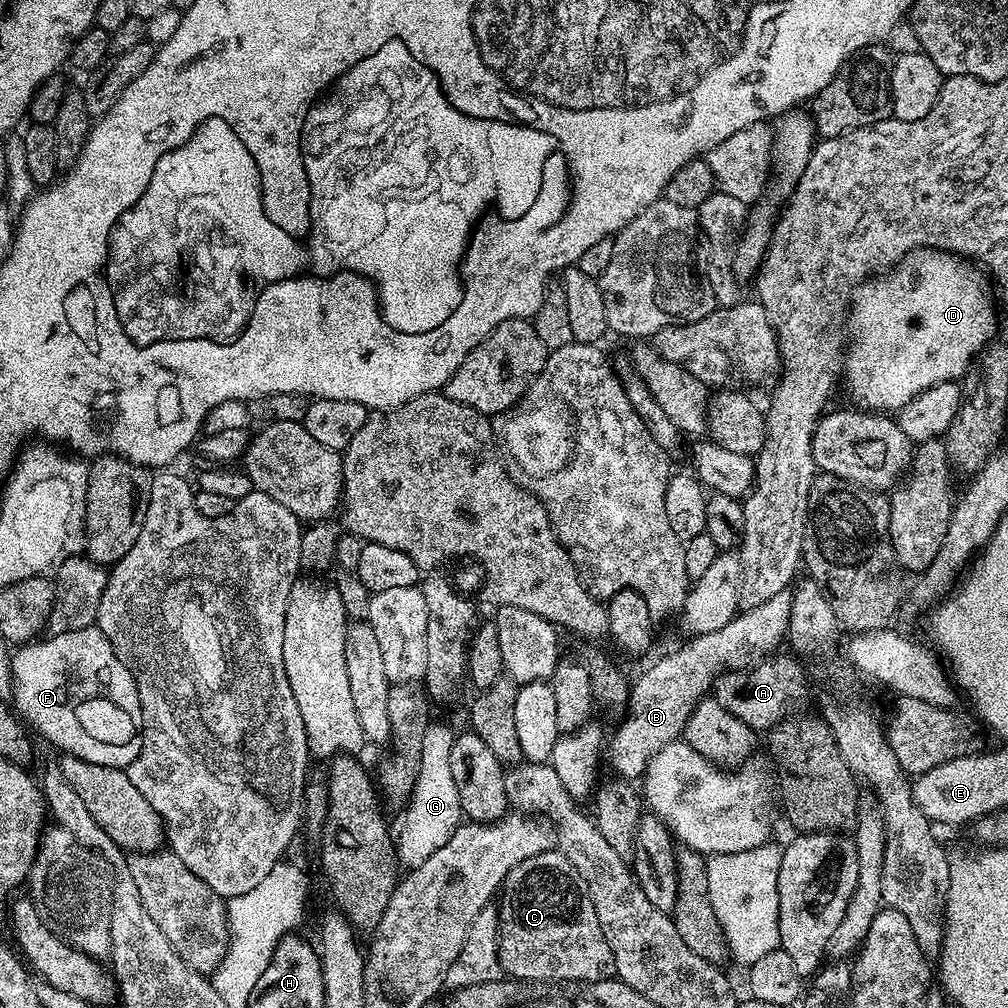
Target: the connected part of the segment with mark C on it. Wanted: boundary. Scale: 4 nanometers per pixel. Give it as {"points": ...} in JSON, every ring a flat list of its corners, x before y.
{"points":[[547,850,510,869,498,892,498,911,505,977,525,982,585,980,591,986,616,976,614,954,594,914,590,890,563,852]]}

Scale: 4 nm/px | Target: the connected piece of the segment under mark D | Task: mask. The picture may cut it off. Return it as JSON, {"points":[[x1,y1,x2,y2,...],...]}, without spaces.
{"points":[[917,248,915,252,908,253,906,262,901,263,893,270,883,273,882,278,869,278,861,281,855,291,853,291,850,301,850,339,846,344,844,370,842,373,842,380,848,383,848,388,852,391,853,398,860,403,857,405,864,410,892,410,888,408,899,410,905,408,915,396,922,394,930,386,941,384,947,380,959,381,961,379,959,376,971,364,973,367,974,361,983,352,984,347,991,344,997,335,995,303,997,304,997,301,994,299,994,288,983,267,973,266,965,257,955,252,942,252,938,248]]}

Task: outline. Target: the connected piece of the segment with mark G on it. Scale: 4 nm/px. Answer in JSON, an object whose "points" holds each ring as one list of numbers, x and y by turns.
{"points":[[436,721,429,723,423,732,422,754,415,786,412,787,405,807,400,830,397,830,394,838,397,863,403,869,414,869,423,864,428,856,432,856,450,840,450,836,462,822,463,812,458,788,450,767,450,750,453,748,455,737,455,731,452,732,448,725]]}

